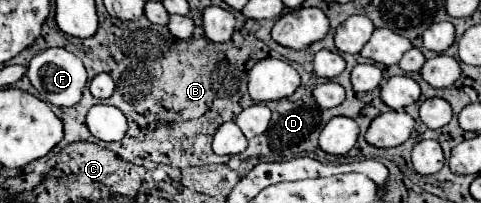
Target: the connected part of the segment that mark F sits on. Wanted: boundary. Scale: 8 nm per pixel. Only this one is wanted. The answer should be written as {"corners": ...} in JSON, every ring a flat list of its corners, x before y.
{"corners":[[51,47,51,49,37,53,27,67,27,77,31,85,39,91,39,97,57,107,71,107,79,103,83,95,83,87,87,83,87,73,85,73,81,59,77,59,73,53,69,53,63,47]]}

